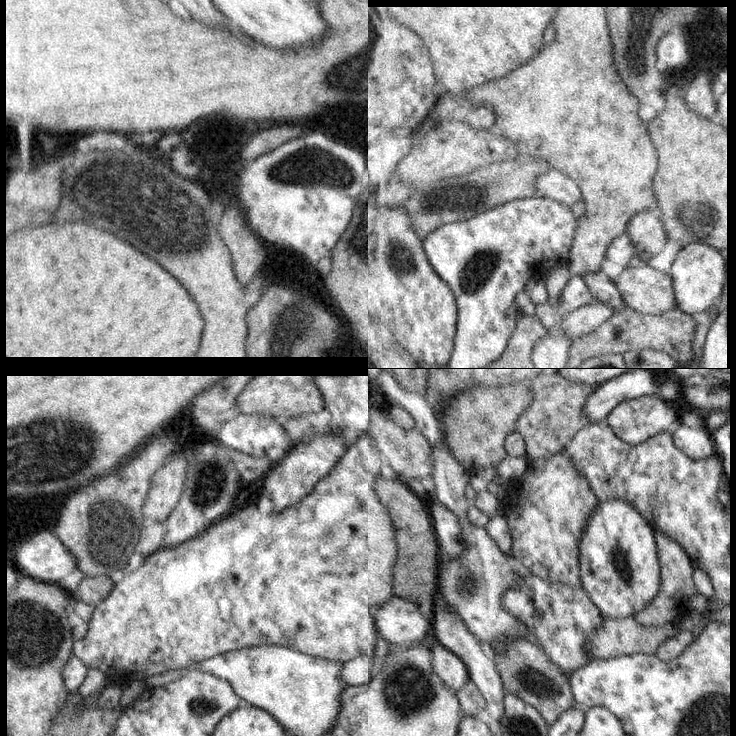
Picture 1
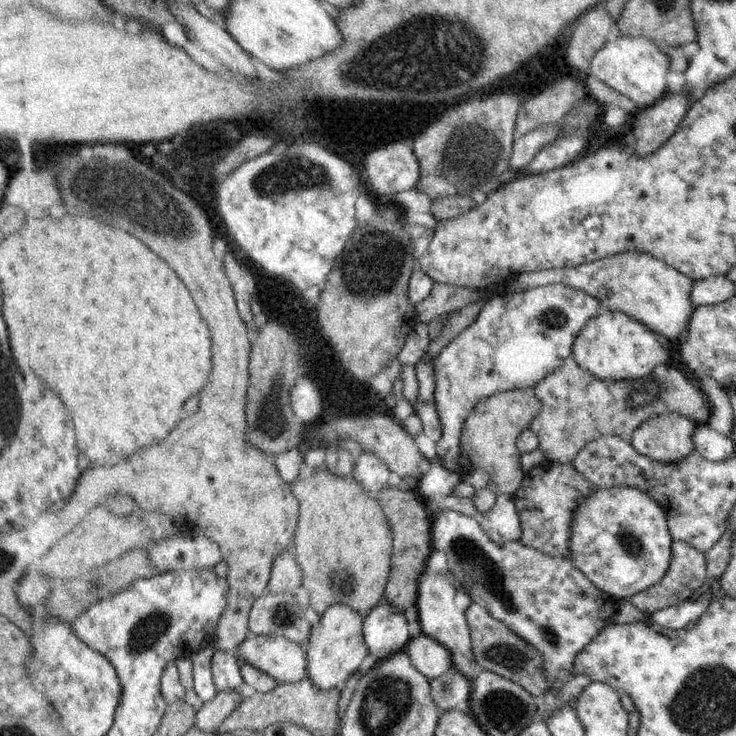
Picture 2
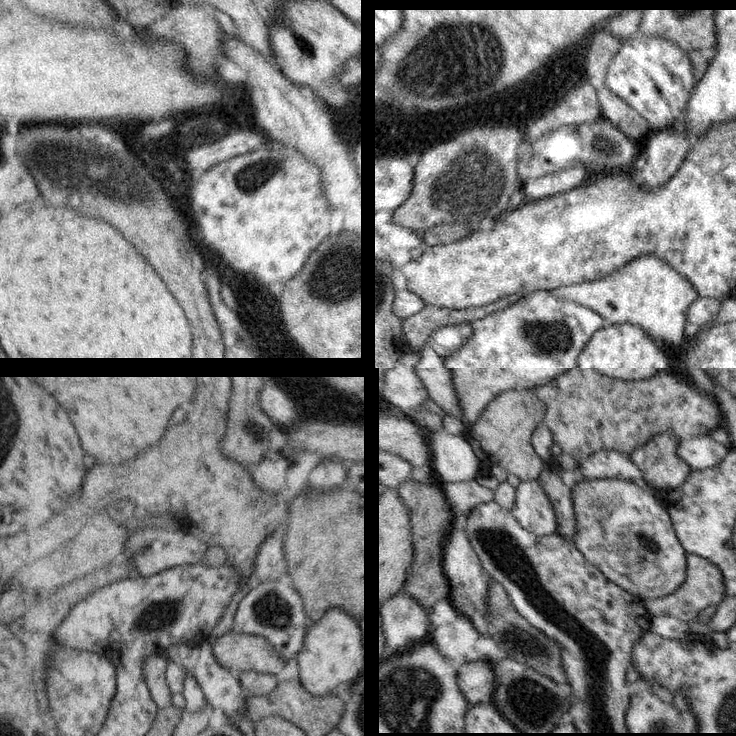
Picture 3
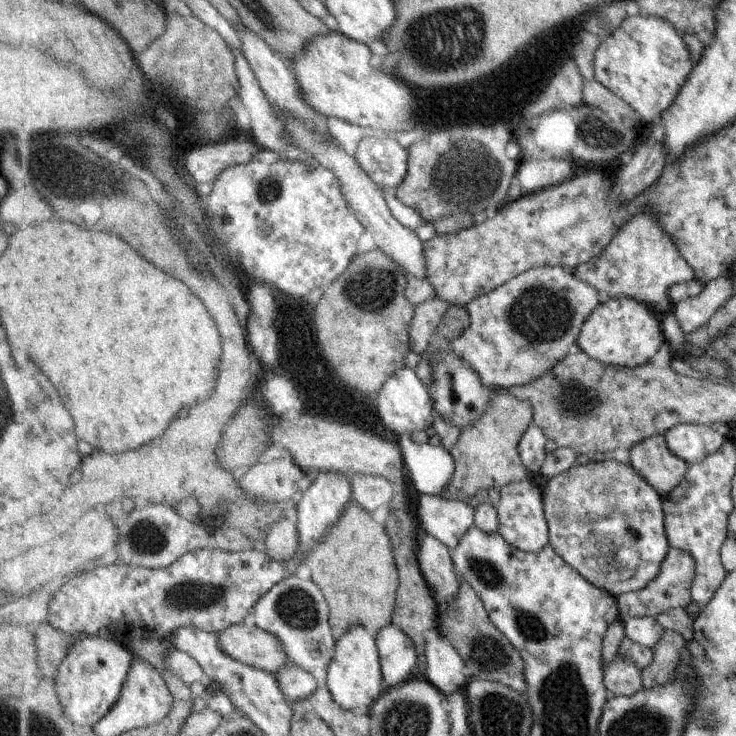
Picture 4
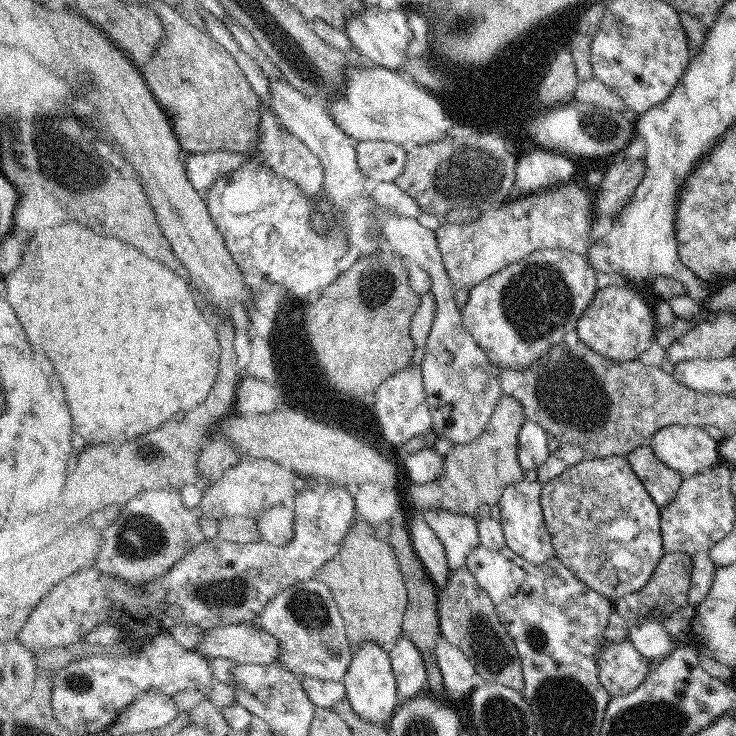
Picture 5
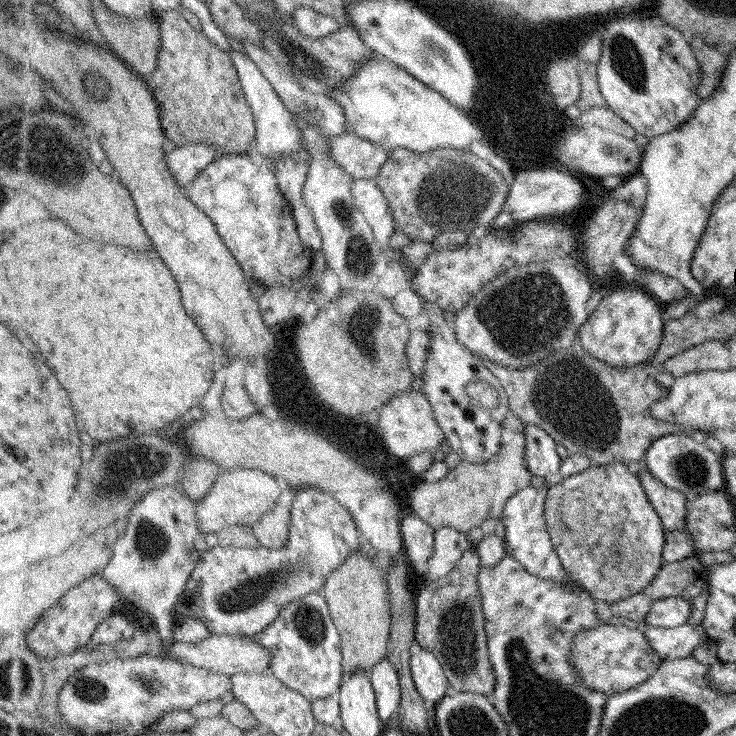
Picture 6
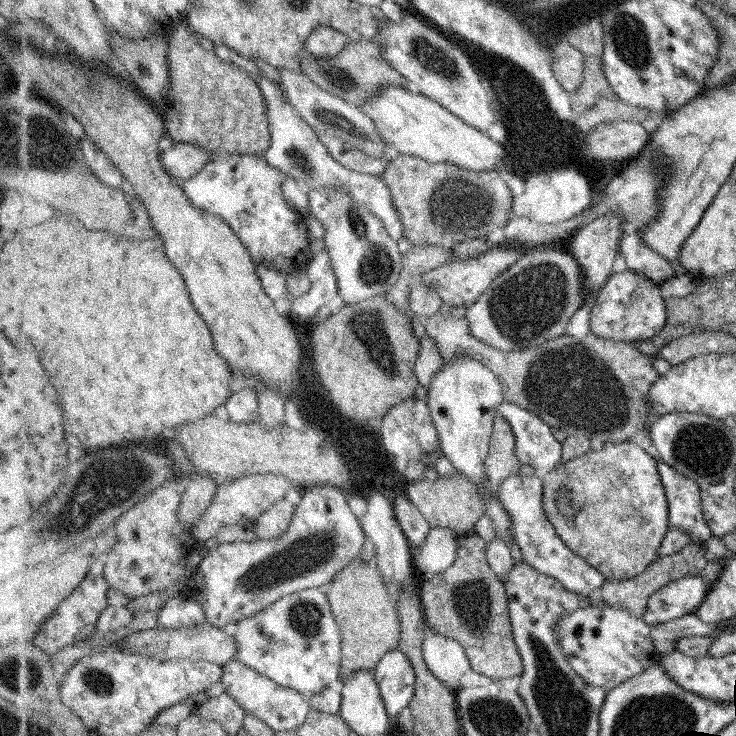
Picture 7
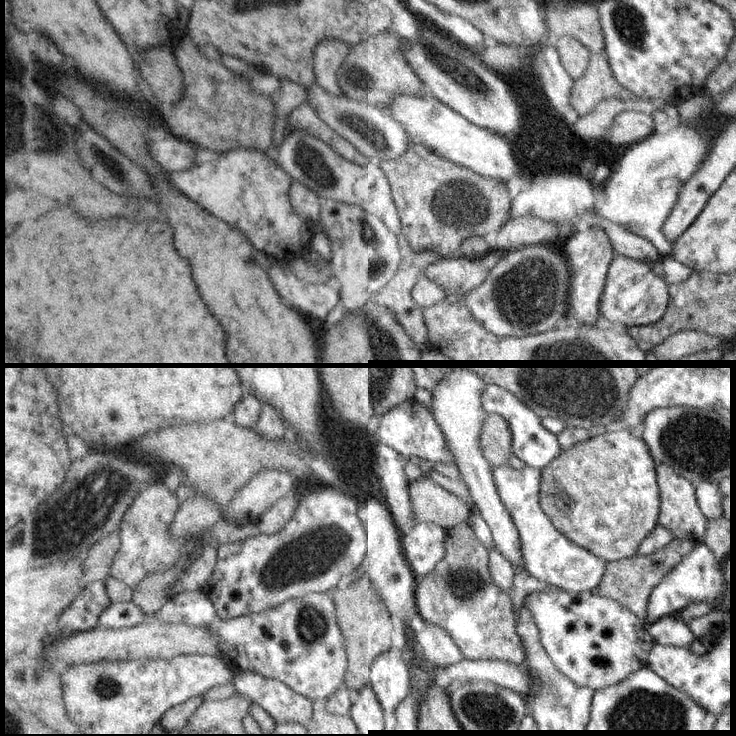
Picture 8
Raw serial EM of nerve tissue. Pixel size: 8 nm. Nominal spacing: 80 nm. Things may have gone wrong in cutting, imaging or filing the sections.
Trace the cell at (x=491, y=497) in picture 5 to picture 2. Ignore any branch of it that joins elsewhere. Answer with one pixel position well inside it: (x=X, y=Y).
(x=490, y=438)

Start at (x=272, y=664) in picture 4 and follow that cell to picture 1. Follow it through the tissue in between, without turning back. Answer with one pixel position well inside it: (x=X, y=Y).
(x=651, y=292)

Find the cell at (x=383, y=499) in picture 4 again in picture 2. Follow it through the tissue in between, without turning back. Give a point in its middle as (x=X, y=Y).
(x=370, y=471)

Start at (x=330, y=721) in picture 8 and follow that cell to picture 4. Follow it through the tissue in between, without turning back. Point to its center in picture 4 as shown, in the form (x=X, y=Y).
(x=312, y=735)

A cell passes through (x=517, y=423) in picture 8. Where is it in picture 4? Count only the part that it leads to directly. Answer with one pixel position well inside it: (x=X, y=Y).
(x=532, y=446)

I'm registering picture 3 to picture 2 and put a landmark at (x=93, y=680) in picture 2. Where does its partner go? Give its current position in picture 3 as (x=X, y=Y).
(x=82, y=681)

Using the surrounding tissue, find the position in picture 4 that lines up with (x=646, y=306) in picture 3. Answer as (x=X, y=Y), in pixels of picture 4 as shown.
(x=637, y=288)

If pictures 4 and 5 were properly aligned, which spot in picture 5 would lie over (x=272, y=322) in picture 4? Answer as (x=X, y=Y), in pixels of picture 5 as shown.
(x=266, y=320)

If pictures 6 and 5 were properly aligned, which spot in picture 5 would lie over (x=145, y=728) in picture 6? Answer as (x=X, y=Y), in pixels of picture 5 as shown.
(x=135, y=724)

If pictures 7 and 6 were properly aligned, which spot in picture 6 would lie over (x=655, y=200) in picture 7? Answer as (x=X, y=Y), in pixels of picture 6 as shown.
(x=658, y=215)

